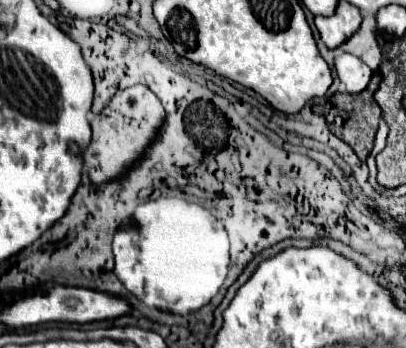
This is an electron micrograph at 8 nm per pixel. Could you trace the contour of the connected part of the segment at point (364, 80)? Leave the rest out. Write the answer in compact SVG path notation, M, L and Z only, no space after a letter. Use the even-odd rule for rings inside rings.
M343 53L335 59L335 69L339 79L347 85L349 93L361 93L373 75L373 71L355 55Z

